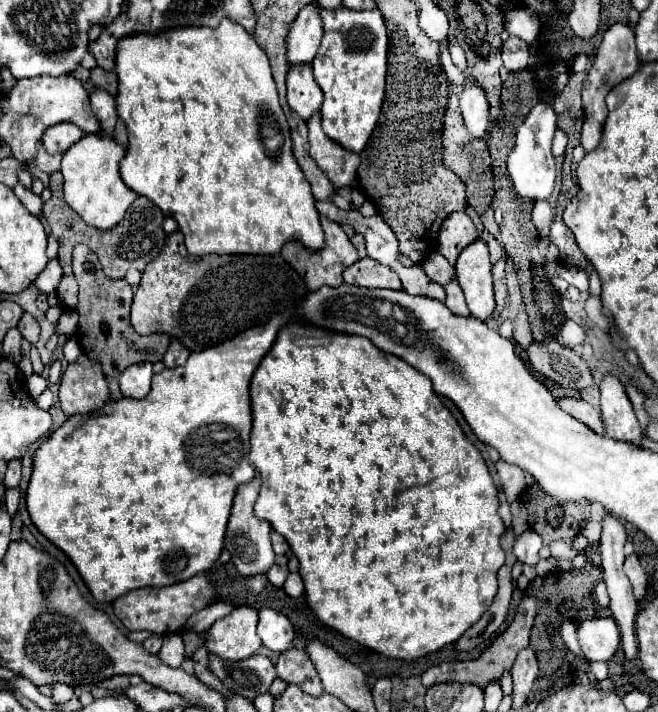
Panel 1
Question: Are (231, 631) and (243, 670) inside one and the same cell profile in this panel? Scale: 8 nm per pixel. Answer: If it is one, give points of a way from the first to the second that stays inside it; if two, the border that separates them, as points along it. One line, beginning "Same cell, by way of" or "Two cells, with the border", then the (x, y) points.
Two cells, with the border (210, 654), (214, 654), (215, 656), (221, 657), (224, 661), (227, 662), (238, 662), (246, 660), (247, 658), (252, 657), (252, 655), (258, 653)

